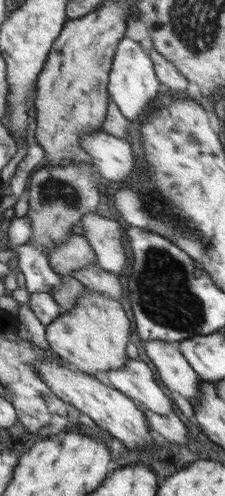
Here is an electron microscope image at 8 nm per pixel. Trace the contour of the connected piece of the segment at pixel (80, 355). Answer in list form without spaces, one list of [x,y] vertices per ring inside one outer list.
[[[88,289],[77,298],[74,306],[62,314],[48,327],[46,336],[51,349],[78,371],[99,376],[101,372],[116,370],[126,364],[126,344],[130,338],[130,320],[116,302],[106,293]]]

